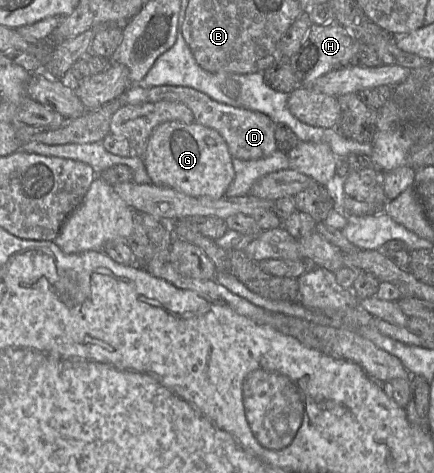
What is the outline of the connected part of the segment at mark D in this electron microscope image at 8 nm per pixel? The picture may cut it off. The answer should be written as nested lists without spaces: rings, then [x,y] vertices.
[[[136,84],[131,85],[120,98],[122,98],[124,105],[138,105],[159,101],[183,103],[192,111],[195,123],[214,129],[220,133],[227,143],[232,158],[258,160],[270,156],[277,150],[275,140],[276,124],[270,117],[261,112],[219,103],[211,99],[208,95],[190,87],[169,85],[141,87]]]

